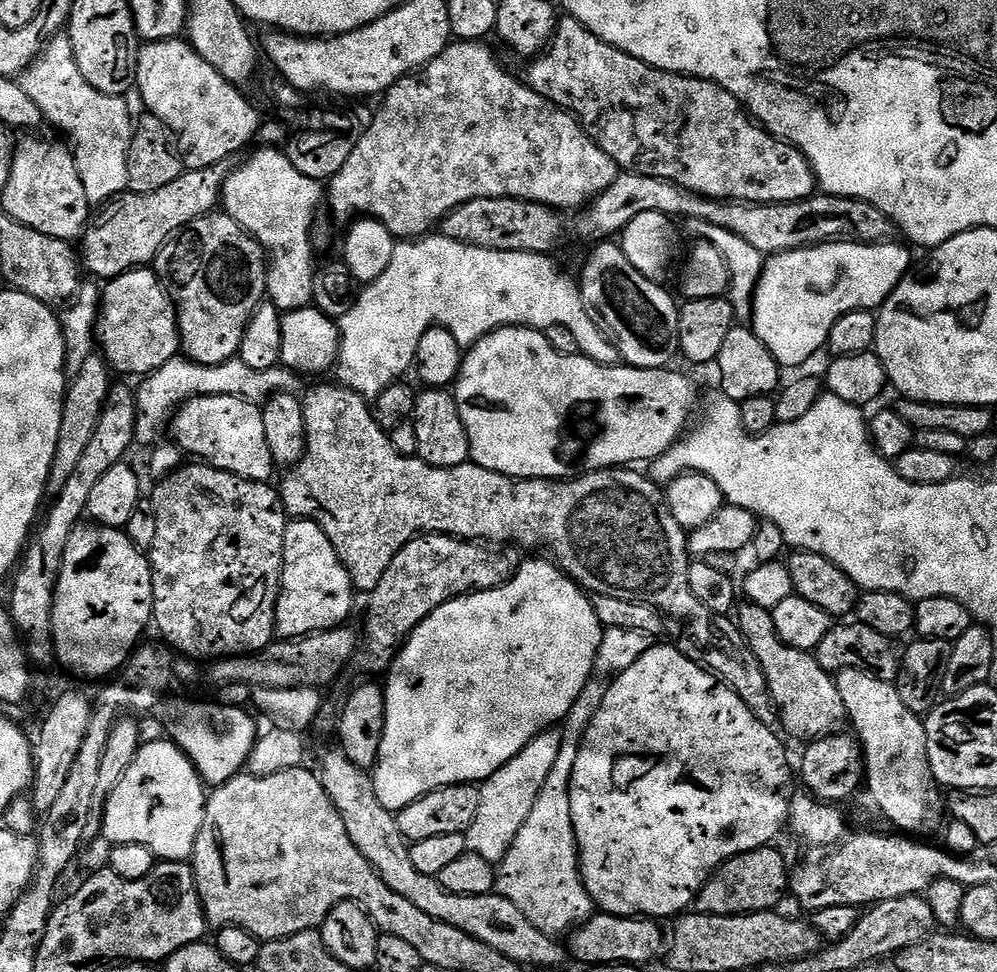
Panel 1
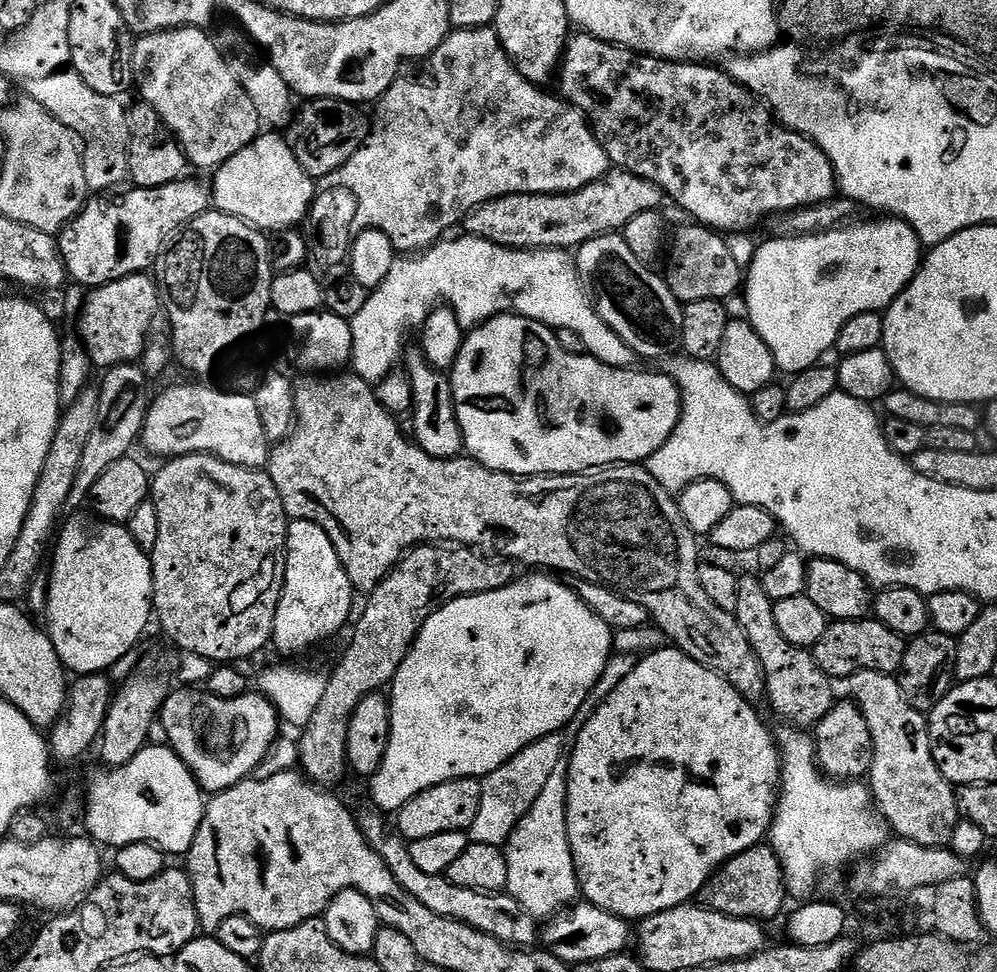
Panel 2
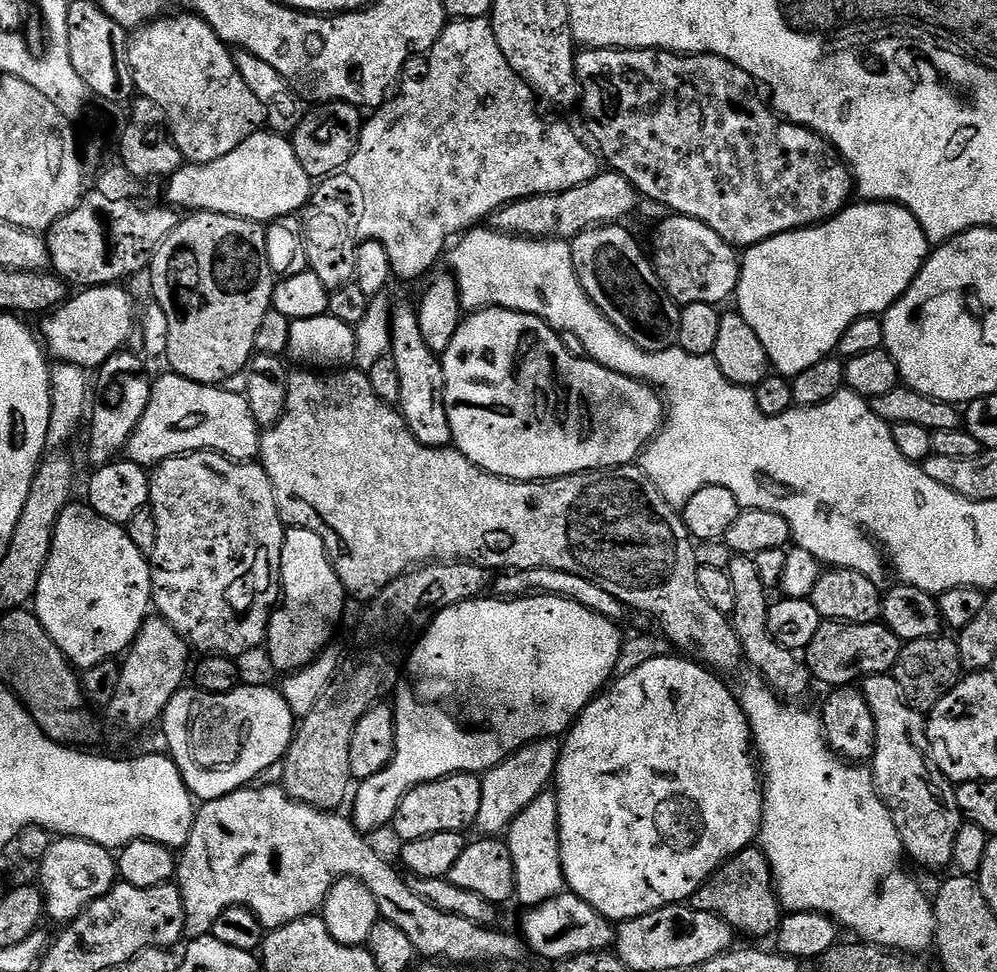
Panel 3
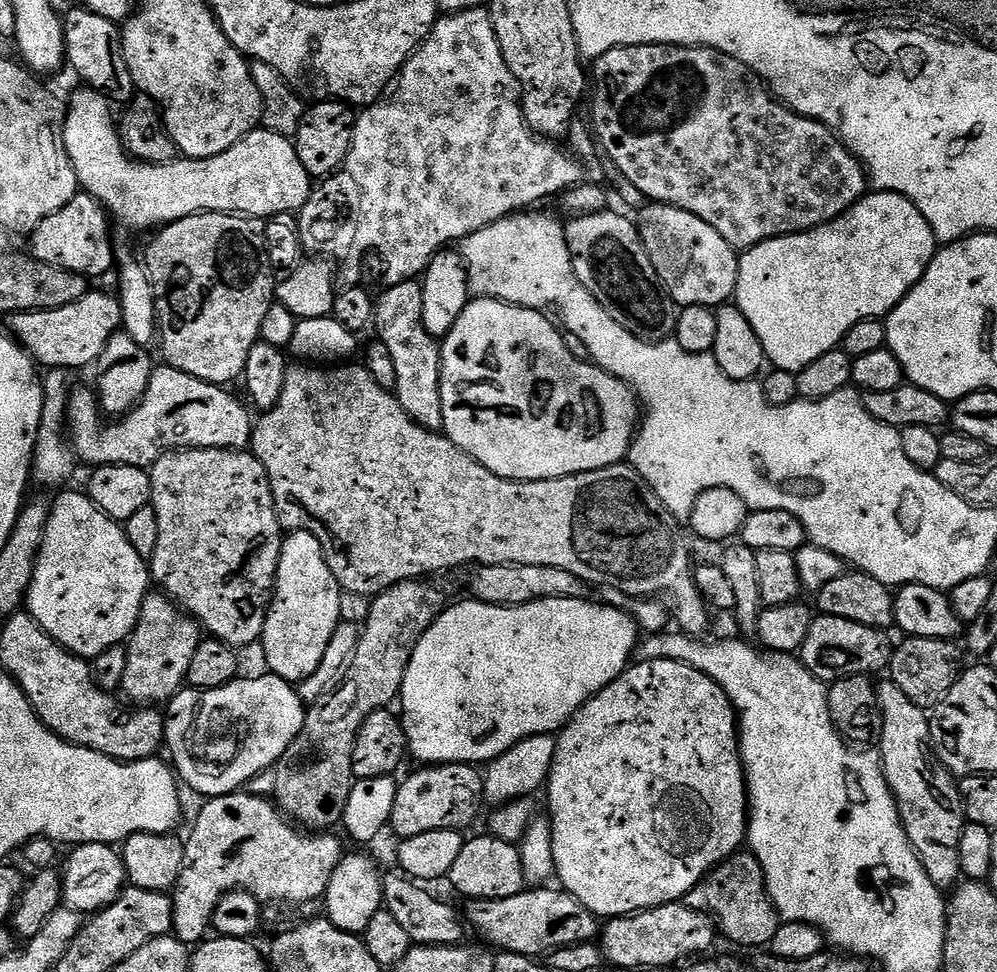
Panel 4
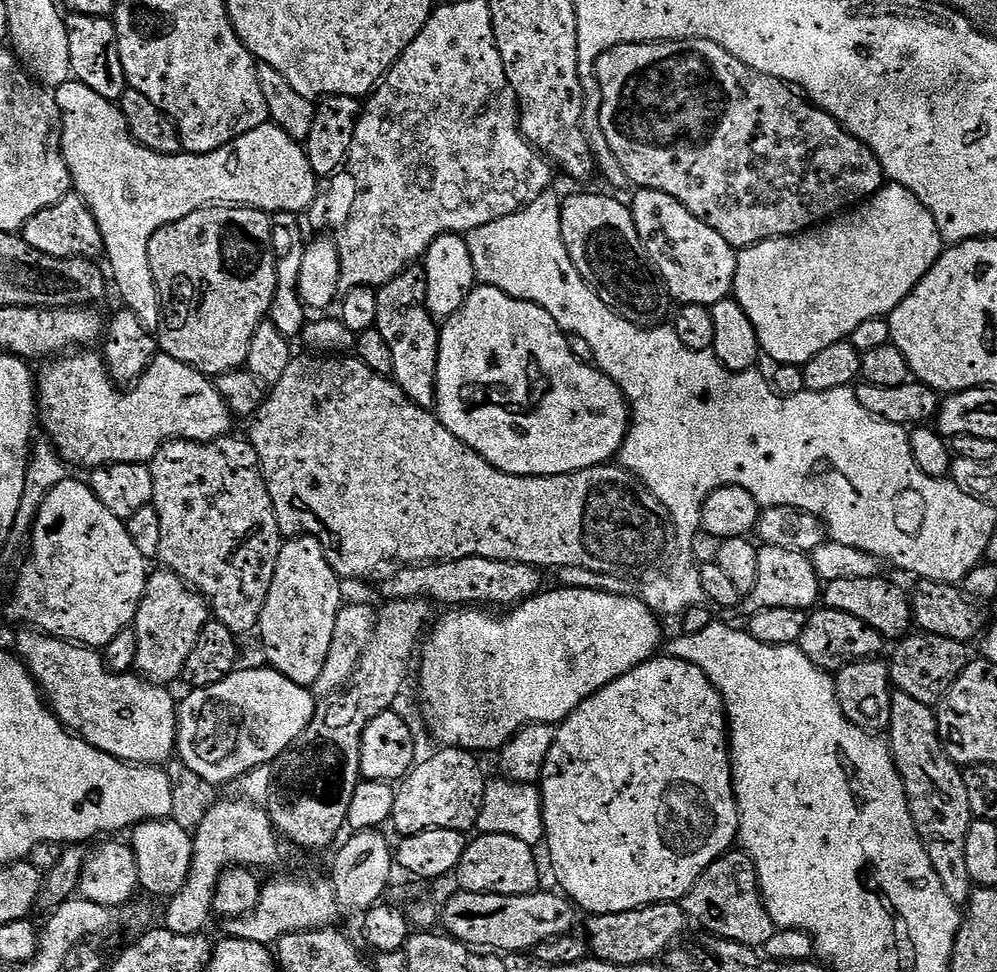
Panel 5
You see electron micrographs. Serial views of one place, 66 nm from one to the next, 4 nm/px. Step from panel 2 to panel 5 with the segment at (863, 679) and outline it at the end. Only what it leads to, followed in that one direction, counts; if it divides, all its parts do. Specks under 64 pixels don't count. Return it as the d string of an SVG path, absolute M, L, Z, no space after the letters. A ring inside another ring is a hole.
M893 691L892 722L886 729L886 743L892 750L896 773L904 783L908 809L916 833L930 858L930 866L934 866L934 874L938 874L946 894L950 894L956 905L967 905L974 885L966 872L966 834L974 817L970 798L966 798L964 772L944 753L940 744L935 711L929 705L910 698L910 694Z

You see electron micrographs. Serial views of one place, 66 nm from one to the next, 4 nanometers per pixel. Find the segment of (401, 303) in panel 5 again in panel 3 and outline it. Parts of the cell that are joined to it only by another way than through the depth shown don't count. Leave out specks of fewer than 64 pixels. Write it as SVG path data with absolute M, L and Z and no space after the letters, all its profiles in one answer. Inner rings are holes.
M393 303L390 308L390 354L402 378L402 398L398 411L418 442L431 448L447 448L452 444L452 431L450 418L446 418L444 365L438 353L426 346L426 338L422 338L422 326L418 326L416 309L415 303Z

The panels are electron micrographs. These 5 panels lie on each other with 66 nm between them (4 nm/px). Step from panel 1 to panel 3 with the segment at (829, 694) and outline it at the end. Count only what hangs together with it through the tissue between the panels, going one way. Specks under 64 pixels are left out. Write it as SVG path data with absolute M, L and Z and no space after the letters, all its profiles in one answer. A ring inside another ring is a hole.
M733 555L726 571L734 586L734 610L730 614L730 619L738 634L738 642L742 646L747 663L750 662L756 667L753 669L768 683L769 688L777 696L788 702L799 701L799 696L806 695L808 687L813 687L812 673L797 653L782 646L770 634L768 625L770 592L765 588L762 578L758 578L758 566L755 559L750 556Z

